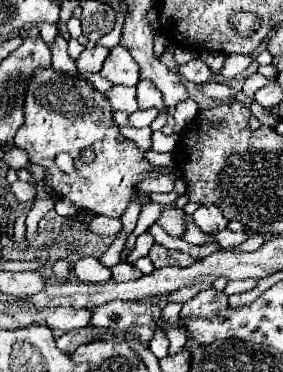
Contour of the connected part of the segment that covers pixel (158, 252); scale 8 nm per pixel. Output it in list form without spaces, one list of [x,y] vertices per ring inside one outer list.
[[[153,245],[151,251],[149,251],[149,257],[153,261],[153,267],[155,269],[161,269],[161,267],[167,267],[167,265],[177,265],[177,267],[187,267],[191,265],[195,259],[185,255],[185,253],[179,253],[179,251],[167,251],[165,247],[161,245]]]

